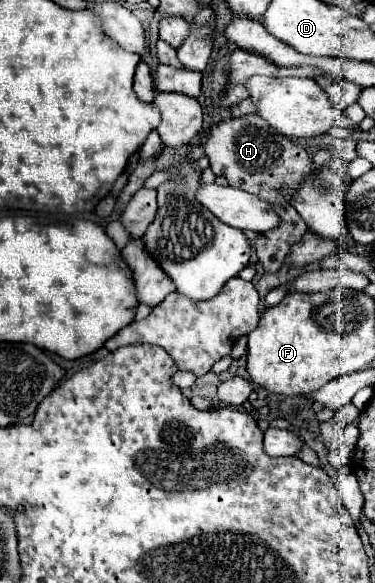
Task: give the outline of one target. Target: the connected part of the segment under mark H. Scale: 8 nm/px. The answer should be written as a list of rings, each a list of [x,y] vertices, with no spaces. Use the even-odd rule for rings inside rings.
[[[249,114],[239,120],[221,122],[209,134],[205,142],[205,154],[217,176],[225,176],[229,186],[251,192],[257,198],[265,200],[281,218],[281,224],[277,228],[257,234],[257,238],[251,244],[264,270],[272,273],[278,272],[284,264],[290,247],[298,242],[299,236],[307,230],[303,218],[291,206],[287,196],[291,190],[297,190],[305,182],[309,172],[315,170],[311,156],[305,152],[303,146],[295,144],[291,138],[285,138],[273,132],[269,124],[265,124],[265,120],[261,120],[257,114]],[[271,249],[277,250],[277,255],[270,254]]]

